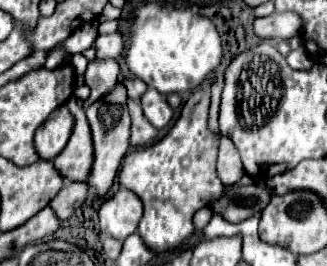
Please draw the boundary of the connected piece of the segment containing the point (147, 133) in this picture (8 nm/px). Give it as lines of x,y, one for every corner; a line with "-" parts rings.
128,100
128,108
130,108
130,116
132,116
130,144
132,146
148,146
150,142
154,142
158,130
146,120
140,104
136,104
134,100

